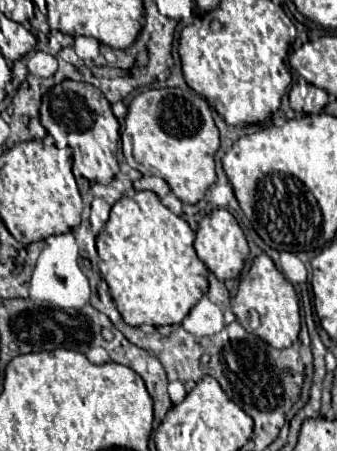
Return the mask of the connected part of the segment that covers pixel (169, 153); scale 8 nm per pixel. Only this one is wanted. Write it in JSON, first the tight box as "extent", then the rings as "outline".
{"extent":[121,89,219,205],"outline":[[[149,89],[137,95],[129,105],[121,141],[127,163],[143,175],[161,177],[183,203],[195,205],[217,181],[213,157],[219,149],[219,131],[207,101],[191,89]]]}

